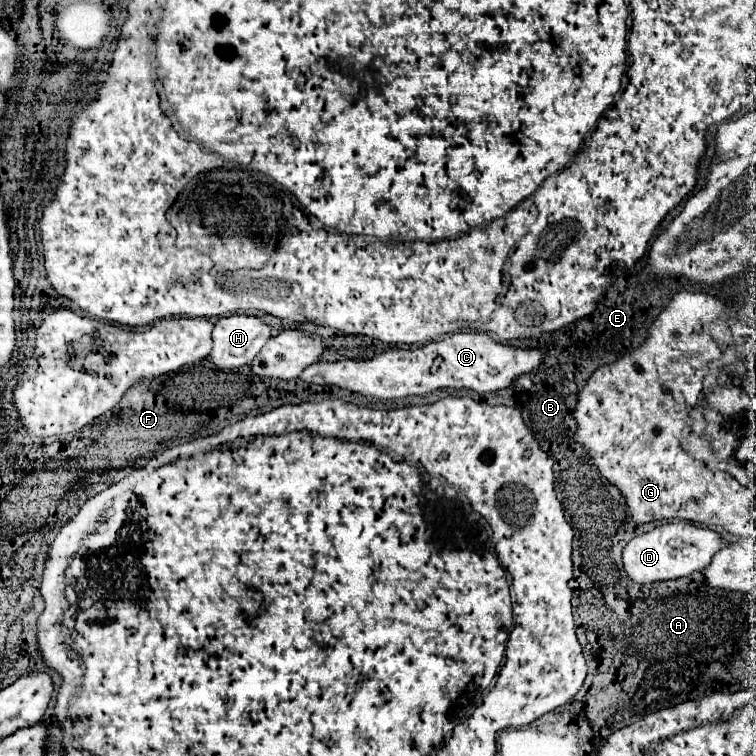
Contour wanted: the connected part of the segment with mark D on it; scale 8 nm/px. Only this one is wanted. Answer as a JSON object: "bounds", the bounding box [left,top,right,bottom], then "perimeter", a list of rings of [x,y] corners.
{"bounds":[621,522,725,584],"perimeter":[[[669,522],[669,524],[657,526],[651,532],[643,532],[635,536],[625,546],[621,560],[629,580],[637,584],[651,584],[651,582],[691,576],[693,572],[703,570],[711,562],[713,554],[723,546],[725,542],[711,528],[701,528],[691,522]]]}

